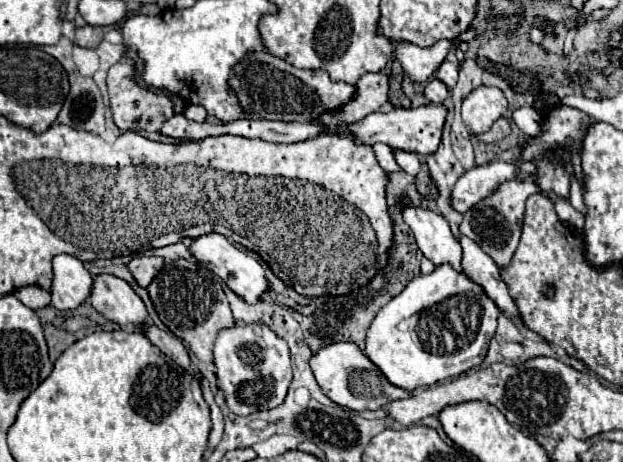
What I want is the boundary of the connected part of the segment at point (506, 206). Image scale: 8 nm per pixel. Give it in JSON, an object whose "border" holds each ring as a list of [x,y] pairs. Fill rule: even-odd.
{"border":[[[531,180],[525,182],[505,182],[499,186],[497,192],[487,196],[485,200],[477,202],[469,212],[465,212],[465,218],[461,222],[461,234],[475,240],[485,254],[493,258],[493,262],[499,268],[507,268],[521,238],[521,226],[523,226],[523,212],[525,212],[525,200],[531,194],[541,192],[539,186]]]}

